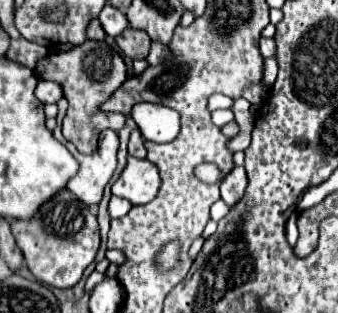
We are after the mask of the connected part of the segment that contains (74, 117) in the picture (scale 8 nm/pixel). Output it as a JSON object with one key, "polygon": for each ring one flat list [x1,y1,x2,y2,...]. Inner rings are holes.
{"polygon":[[85,40,73,50,49,54,41,62,37,62,35,72,41,80,53,80,63,88,63,96,69,102,69,110,63,118,63,136,65,140,73,142,81,154,91,154,97,150,97,136,101,130,123,128,123,124,119,124,115,116,97,112,97,106,105,102,127,78,127,66,123,58,107,42]]}

